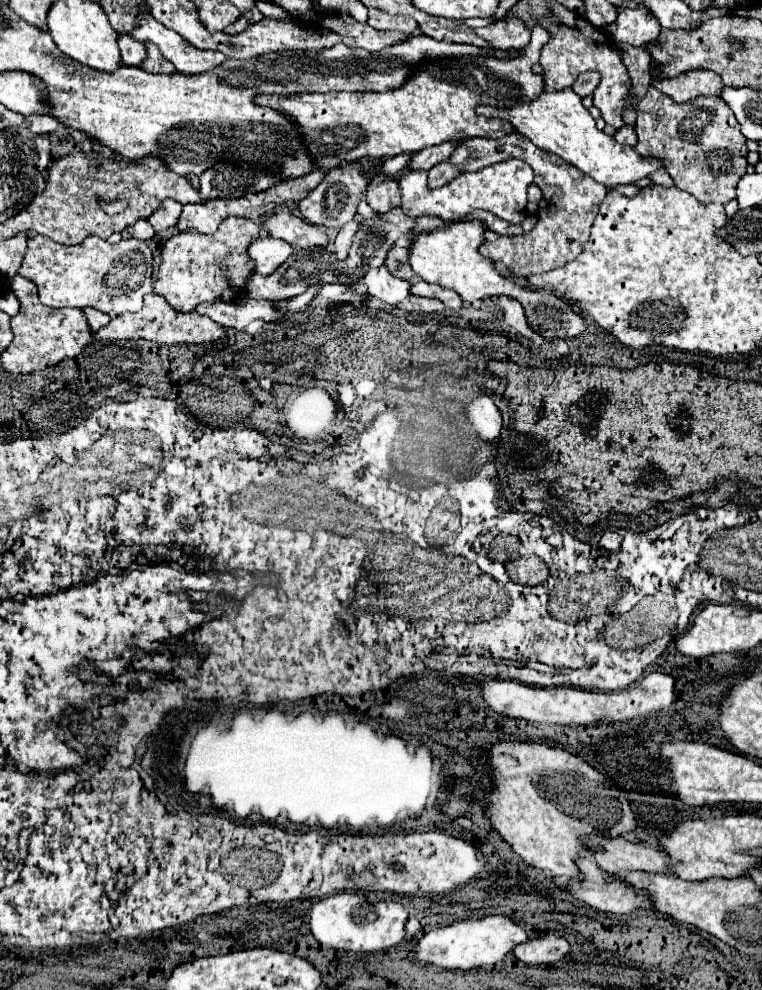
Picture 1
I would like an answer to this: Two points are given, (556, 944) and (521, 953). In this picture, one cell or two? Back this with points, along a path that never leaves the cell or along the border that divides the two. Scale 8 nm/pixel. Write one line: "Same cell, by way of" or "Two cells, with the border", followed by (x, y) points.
Same cell, by way of (524, 957)

